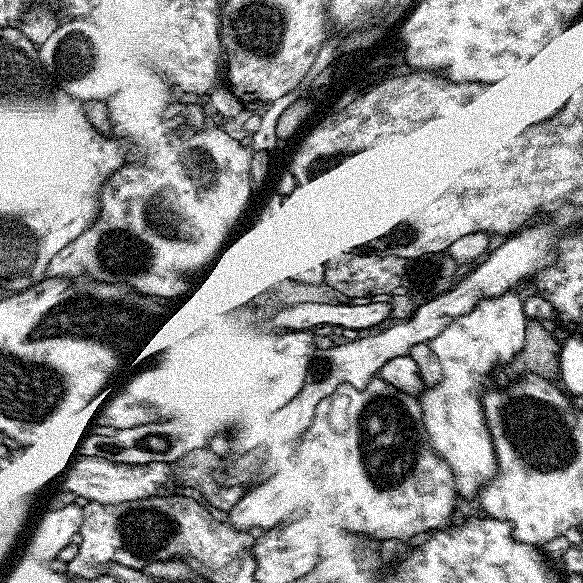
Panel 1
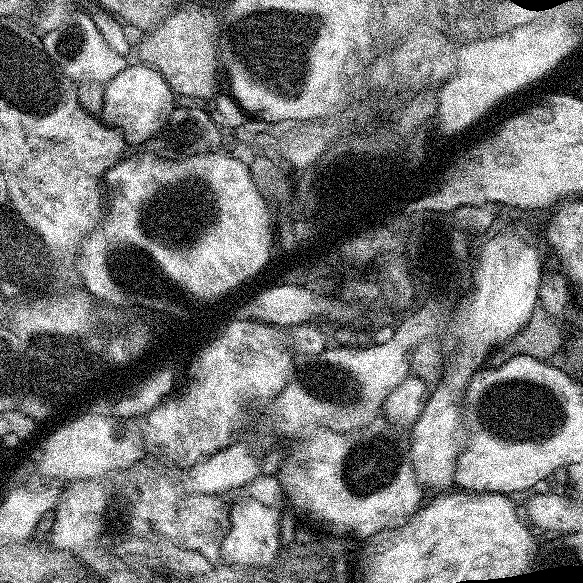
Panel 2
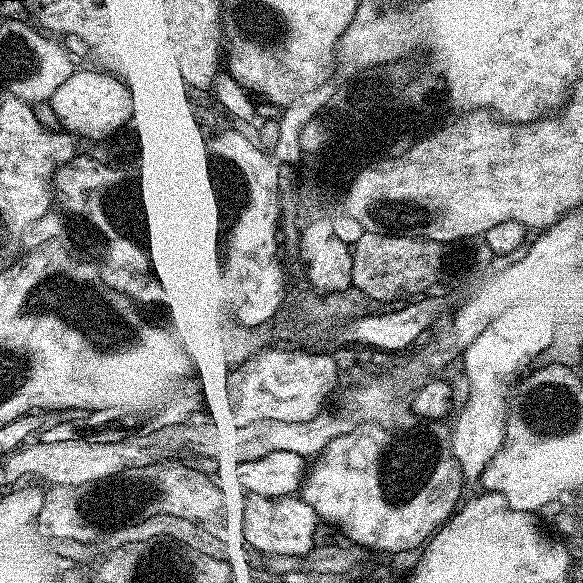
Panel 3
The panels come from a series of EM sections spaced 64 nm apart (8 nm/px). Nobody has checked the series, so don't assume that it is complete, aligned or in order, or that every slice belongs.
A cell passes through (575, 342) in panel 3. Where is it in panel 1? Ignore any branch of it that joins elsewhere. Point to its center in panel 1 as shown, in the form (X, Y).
(542, 353)

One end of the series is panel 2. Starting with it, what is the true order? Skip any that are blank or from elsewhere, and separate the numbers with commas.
2, 1, 3

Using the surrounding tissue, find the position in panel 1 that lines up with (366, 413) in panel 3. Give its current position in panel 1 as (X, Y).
(339, 373)

